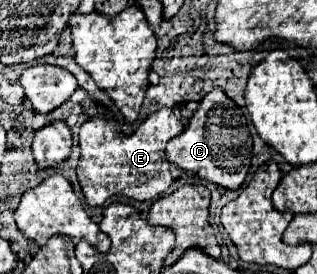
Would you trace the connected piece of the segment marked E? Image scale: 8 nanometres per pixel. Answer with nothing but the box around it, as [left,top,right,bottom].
[78,108,184,206]

